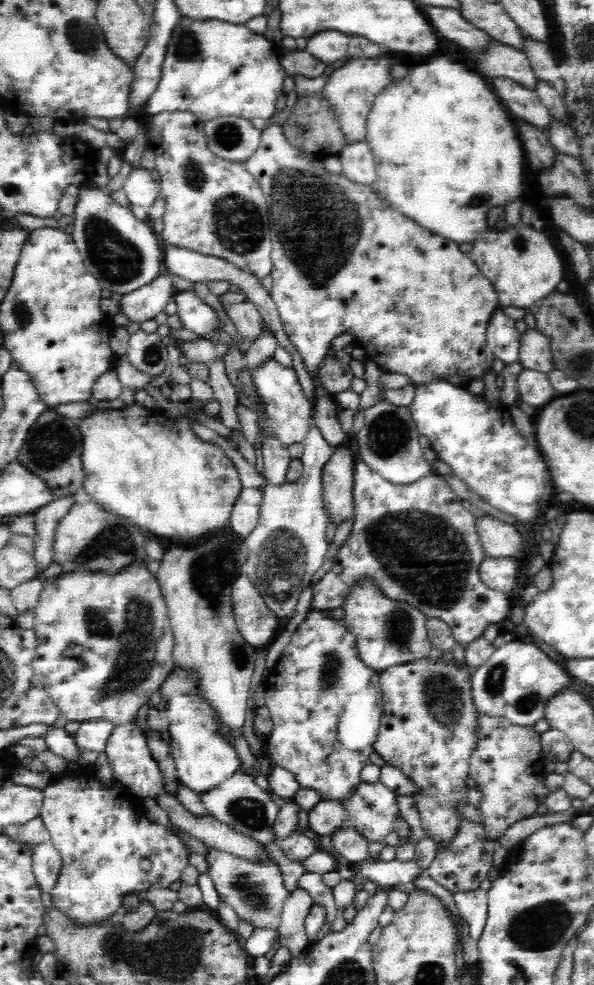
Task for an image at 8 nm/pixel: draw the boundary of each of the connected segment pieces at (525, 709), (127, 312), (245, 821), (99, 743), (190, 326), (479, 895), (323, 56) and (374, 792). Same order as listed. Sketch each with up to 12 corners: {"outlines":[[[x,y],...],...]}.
{"outlines":[[[534,643],[473,669],[482,714],[532,727],[574,680]],[[163,271],[123,294],[119,312],[128,322],[152,320],[174,289]],[[240,768],[200,793],[210,815],[262,845],[279,808]],[[80,723],[73,738],[79,750],[105,750],[114,723]],[[194,290],[176,294],[183,327],[203,338],[220,327]],[[453,892],[469,935],[480,940],[487,919],[487,892]],[[318,32],[305,51],[329,65],[347,55],[349,36]],[[360,782],[345,799],[318,801],[308,826],[348,829],[386,846],[400,818],[395,792]]]}

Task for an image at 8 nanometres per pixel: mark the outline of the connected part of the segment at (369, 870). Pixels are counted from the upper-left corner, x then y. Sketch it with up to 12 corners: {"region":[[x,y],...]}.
{"region":[[413,860],[366,863],[358,874],[392,888],[423,871]]}

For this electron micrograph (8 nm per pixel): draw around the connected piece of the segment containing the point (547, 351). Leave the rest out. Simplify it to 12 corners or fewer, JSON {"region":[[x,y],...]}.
{"region":[[535,328],[520,337],[517,362],[549,373],[555,368],[549,338]]}

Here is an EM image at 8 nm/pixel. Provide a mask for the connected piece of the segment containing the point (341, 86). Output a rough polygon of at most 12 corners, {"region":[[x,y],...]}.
{"region":[[350,58],[320,93],[348,145],[366,139],[373,99],[394,80],[392,60]]}

